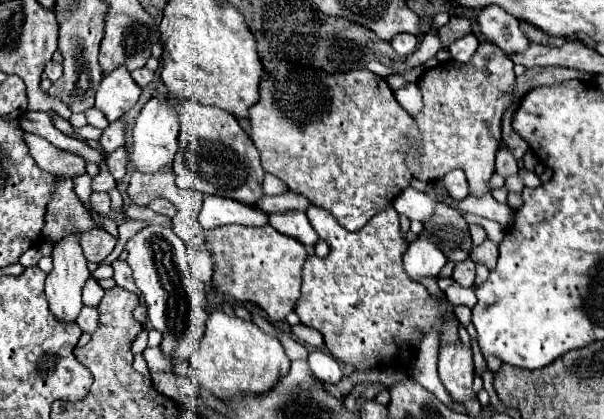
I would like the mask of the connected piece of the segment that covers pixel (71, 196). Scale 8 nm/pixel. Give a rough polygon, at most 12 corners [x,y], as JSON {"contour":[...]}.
{"contour":[[57,176],[42,234],[62,240],[68,232],[96,228],[69,178]]}

